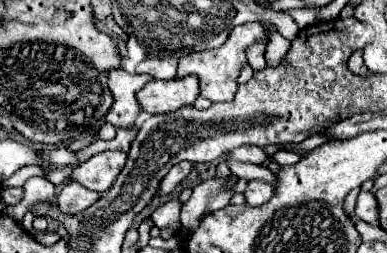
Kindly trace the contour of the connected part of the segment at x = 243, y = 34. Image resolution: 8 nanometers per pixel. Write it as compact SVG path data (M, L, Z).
M251 22L251 24L241 24L237 28L231 30L227 42L219 48L213 50L203 50L203 52L195 52L189 56L179 58L179 70L177 70L177 78L195 74L199 76L199 86L201 86L201 96L211 100L211 102L231 102L235 92L237 92L237 76L241 72L243 66L247 66L247 48L259 40L263 40L263 36L267 34L265 26L259 22Z

